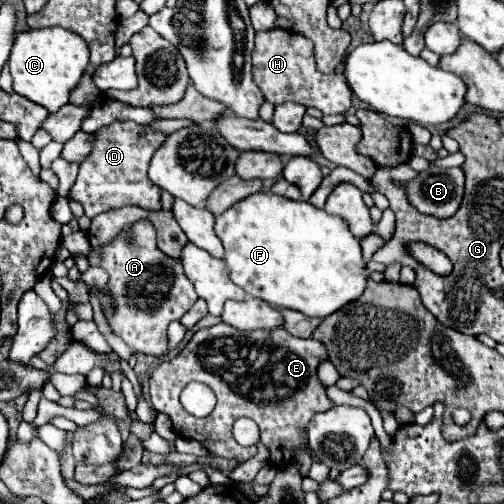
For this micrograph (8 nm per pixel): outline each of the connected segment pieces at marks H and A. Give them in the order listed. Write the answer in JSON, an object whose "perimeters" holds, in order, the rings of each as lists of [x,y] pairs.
{"perimeters":[[[[273,28],[267,32],[255,34],[255,50],[253,50],[253,80],[261,88],[265,100],[271,104],[283,104],[283,102],[297,102],[303,106],[313,106],[321,110],[323,114],[345,114],[351,108],[351,88],[345,80],[345,74],[329,74],[317,72],[315,60],[313,60],[313,42],[297,32],[287,32],[281,28]]],[[[141,220],[129,232],[129,242],[125,244],[125,234],[101,248],[101,256],[91,252],[89,264],[101,266],[109,274],[111,296],[115,298],[115,310],[107,312],[111,330],[123,338],[129,348],[141,354],[163,356],[167,354],[167,326],[171,320],[179,320],[195,302],[197,292],[189,278],[185,276],[181,262],[159,252],[155,244],[155,228]]]]}

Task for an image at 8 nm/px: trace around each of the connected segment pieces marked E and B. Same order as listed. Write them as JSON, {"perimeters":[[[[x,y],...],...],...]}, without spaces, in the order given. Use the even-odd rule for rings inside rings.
{"perimeters":[[[[219,322],[211,328],[195,332],[173,360],[161,362],[151,372],[151,404],[157,412],[171,418],[173,430],[179,436],[199,440],[211,456],[245,462],[257,454],[255,446],[243,448],[231,434],[233,422],[245,416],[255,420],[261,428],[261,442],[271,452],[269,462],[273,468],[279,470],[293,464],[295,452],[301,448],[307,450],[313,462],[319,462],[307,442],[307,424],[317,412],[325,412],[333,406],[325,394],[327,386],[321,384],[317,376],[317,366],[325,360],[329,360],[325,346],[313,338],[295,338],[285,328],[275,328],[271,332],[253,330],[247,334]],[[193,380],[207,384],[217,396],[217,406],[209,418],[191,416],[179,402],[181,390]]],[[[429,166],[413,180],[405,182],[405,194],[417,212],[443,220],[457,212],[463,200],[463,190],[465,176],[461,168]]]]}

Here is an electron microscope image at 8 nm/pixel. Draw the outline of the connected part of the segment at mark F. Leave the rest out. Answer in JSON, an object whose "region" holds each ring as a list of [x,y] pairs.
{"region":[[[259,192],[231,206],[215,220],[215,232],[225,246],[225,264],[231,280],[249,296],[259,298],[275,308],[297,310],[309,318],[327,318],[345,304],[357,300],[367,286],[367,264],[363,262],[361,244],[349,232],[341,216],[331,216],[309,202],[293,202],[277,194]]]}

